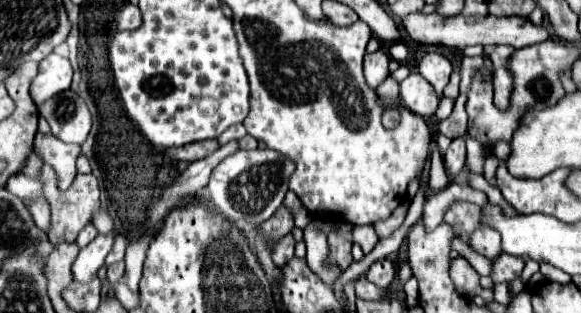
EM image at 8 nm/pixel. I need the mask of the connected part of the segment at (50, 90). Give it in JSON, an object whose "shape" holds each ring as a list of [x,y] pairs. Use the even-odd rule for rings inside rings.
{"shape":[[[66,42],[59,44],[39,63],[39,73],[31,83],[31,97],[37,105],[49,97],[69,89],[73,69],[69,63],[69,48]]]}

